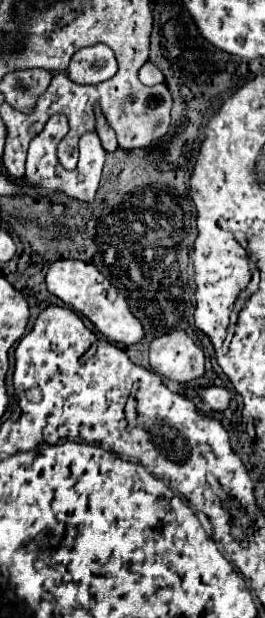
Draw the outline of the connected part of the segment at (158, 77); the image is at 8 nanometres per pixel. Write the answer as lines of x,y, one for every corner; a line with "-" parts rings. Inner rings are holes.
145,63
141,69
139,69
139,79
143,85
157,85
157,83
163,83
163,73
153,65
153,63

